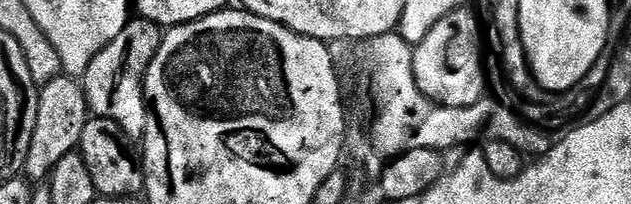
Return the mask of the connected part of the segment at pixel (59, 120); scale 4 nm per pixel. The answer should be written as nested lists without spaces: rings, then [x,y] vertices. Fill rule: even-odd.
[[[60,76],[42,86],[37,104],[37,124],[33,124],[33,140],[29,140],[29,156],[23,165],[23,174],[32,183],[46,183],[60,160],[78,151],[88,117],[87,93],[74,77]]]

